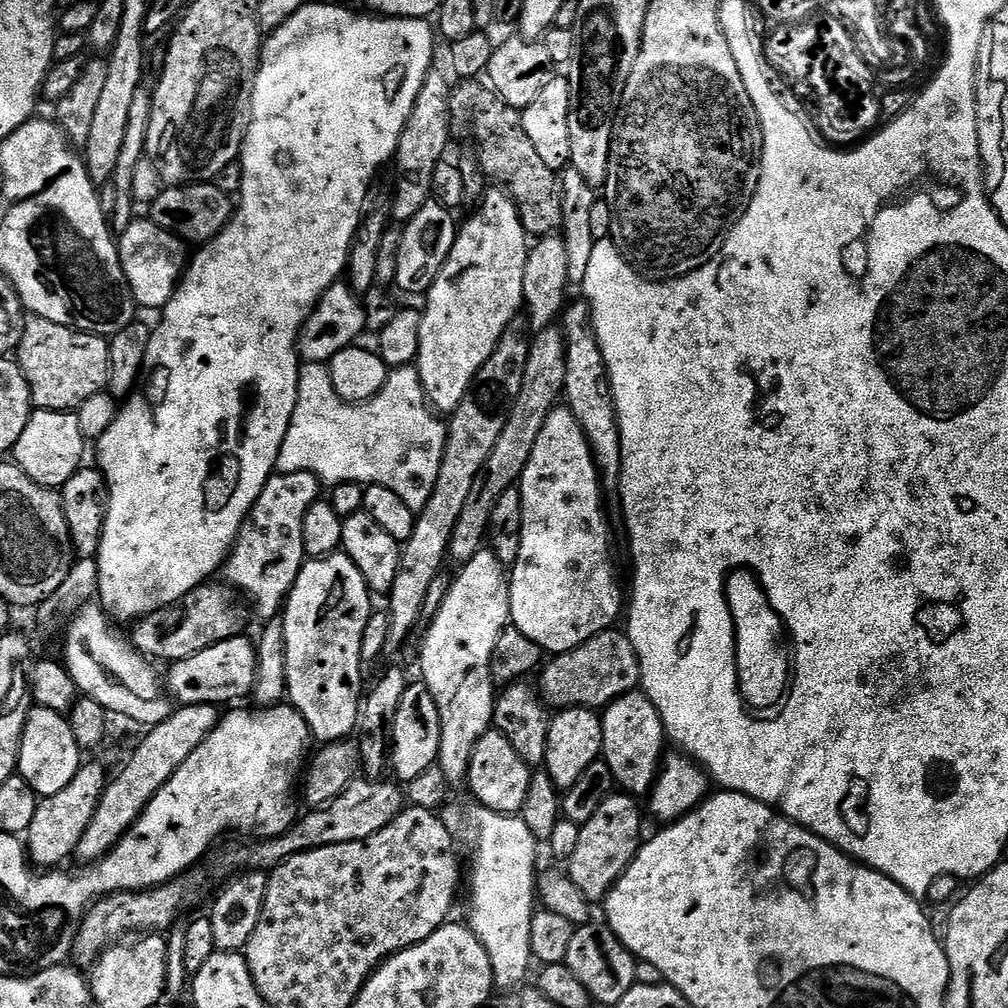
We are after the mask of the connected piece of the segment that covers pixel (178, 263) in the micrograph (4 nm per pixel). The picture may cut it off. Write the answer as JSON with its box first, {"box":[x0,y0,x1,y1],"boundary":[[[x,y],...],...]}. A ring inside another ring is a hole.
{"box":[118,218,186,309],"boundary":[[[136,218],[125,232],[119,233],[118,247],[122,270],[126,274],[126,282],[137,305],[141,309],[165,308],[176,293],[176,286],[180,283],[186,267],[185,245],[180,237],[162,230],[151,218],[144,218],[144,220]]]}

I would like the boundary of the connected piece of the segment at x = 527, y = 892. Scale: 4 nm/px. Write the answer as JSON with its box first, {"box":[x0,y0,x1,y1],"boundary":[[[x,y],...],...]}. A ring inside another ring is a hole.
{"box":[468,807,538,990],"boundary":[[[477,807],[472,816],[472,828],[476,831],[476,845],[472,848],[472,889],[468,892],[468,920],[472,933],[482,942],[486,954],[490,954],[492,979],[495,987],[516,990],[525,983],[528,967],[533,967],[530,950],[530,922],[538,908],[538,871],[536,872],[536,848],[538,842],[530,834],[530,826],[516,814],[492,812]]]}

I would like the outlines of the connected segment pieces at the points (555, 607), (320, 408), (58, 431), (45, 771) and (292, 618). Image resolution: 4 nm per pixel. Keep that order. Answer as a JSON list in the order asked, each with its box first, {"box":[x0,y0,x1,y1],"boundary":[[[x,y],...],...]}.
[{"box":[508,406,626,653],"boundary":[[[557,406],[546,418],[518,487],[522,498],[522,546],[516,563],[511,565],[508,581],[511,623],[522,630],[530,642],[538,642],[545,653],[569,652],[594,638],[594,634],[611,629],[619,616],[621,619],[626,596],[620,593],[616,568],[612,565],[608,516],[604,513],[606,492],[600,483],[600,472],[596,469],[586,434],[568,407]]]},{"box":[276,363,448,514],"boundary":[[[305,363],[300,370],[298,398],[282,450],[278,454],[276,472],[309,472],[325,485],[342,482],[355,484],[381,484],[386,490],[394,490],[406,506],[419,514],[430,502],[434,486],[438,482],[438,470],[444,461],[444,447],[448,437],[447,423],[430,407],[422,386],[420,370],[415,366],[393,368],[381,390],[363,403],[348,404],[335,393],[328,364]]]},{"box":[10,410,86,490],"boundary":[[[36,410],[26,422],[26,430],[22,430],[22,438],[18,438],[10,456],[34,483],[42,488],[59,490],[85,463],[84,447],[86,441],[82,434],[82,426],[78,426],[75,411]]]},{"box":[16,706,82,798],"boundary":[[[39,706],[28,711],[26,726],[22,730],[22,742],[16,770],[18,775],[36,791],[37,797],[43,798],[50,794],[58,794],[78,774],[82,763],[82,751],[68,716],[58,710],[46,710]]]},{"box":[282,554,374,745],"boundary":[[[333,554],[331,556],[312,558],[299,565],[298,571],[296,572],[296,581],[291,590],[288,591],[286,603],[283,605],[282,619],[284,622],[284,638],[286,640],[286,682],[288,683],[286,700],[291,707],[302,714],[306,726],[312,731],[312,740],[316,742],[320,740],[319,743],[321,745],[333,744],[336,740],[347,740],[357,731],[358,710],[360,709],[362,693],[366,688],[366,683],[364,684],[364,672],[360,669],[364,655],[364,651],[362,650],[362,634],[366,630],[366,622],[370,622],[374,611],[372,600],[374,600],[373,593],[368,591],[368,587],[362,578],[362,574],[358,570],[358,566],[354,566],[352,559],[346,555]]]}]

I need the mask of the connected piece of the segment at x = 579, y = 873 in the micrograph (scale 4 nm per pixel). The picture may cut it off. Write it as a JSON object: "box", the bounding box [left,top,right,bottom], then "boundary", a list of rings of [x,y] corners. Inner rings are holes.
{"box":[566,794,640,902],"boundary":[[[627,794],[610,795],[598,806],[594,818],[580,825],[578,847],[566,861],[566,875],[574,882],[574,886],[578,886],[578,890],[582,890],[589,902],[603,901],[640,848],[640,812],[636,804],[637,801]]]}

